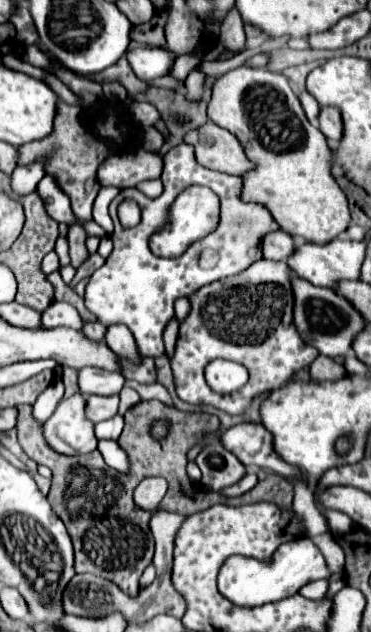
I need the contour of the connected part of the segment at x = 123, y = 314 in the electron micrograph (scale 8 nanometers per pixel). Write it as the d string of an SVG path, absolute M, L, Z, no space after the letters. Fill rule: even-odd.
M178 144L164 156L162 170L164 192L158 200L146 200L146 196L138 196L136 188L120 190L120 194L110 204L110 216L114 220L114 234L110 236L114 242L112 254L106 258L104 266L98 268L90 282L86 284L84 302L86 308L98 318L100 324L124 324L136 338L138 350L142 356L158 358L164 354L164 328L174 318L174 302L178 298L192 296L198 288L222 280L226 276L234 276L254 264L254 260L262 258L262 236L268 232L280 230L276 220L270 220L270 210L264 204L244 202L240 192L244 188L240 176L230 176L222 172L214 172L198 164L194 156L194 148L190 144ZM200 184L208 186L220 198L220 222L218 228L204 236L202 240L188 246L188 250L178 258L160 258L154 256L148 248L150 234L159 230L168 220L168 208L175 198L188 186ZM122 200L134 200L142 210L142 220L134 228L124 228L118 220L118 204Z

